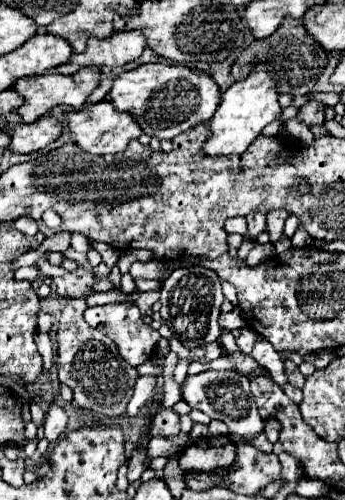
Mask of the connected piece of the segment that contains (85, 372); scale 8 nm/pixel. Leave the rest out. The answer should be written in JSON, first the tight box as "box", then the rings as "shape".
{"box":[57,301,137,417],"shape":[[[69,301],[61,311],[61,321],[57,329],[57,373],[63,385],[73,389],[73,405],[89,409],[101,417],[125,415],[125,407],[133,395],[137,369],[131,367],[117,351],[117,345],[99,329],[87,325],[83,311],[85,301]]]}

